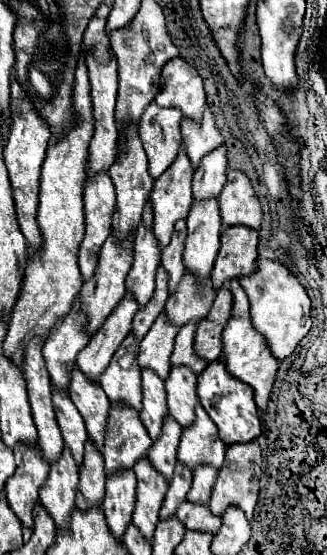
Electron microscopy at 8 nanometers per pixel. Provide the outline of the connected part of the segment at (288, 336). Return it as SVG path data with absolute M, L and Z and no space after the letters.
M259 259L257 271L249 277L241 277L239 283L249 297L251 321L255 325L255 331L259 331L265 337L271 355L277 361L289 357L297 347L297 343L311 329L311 313L309 313L311 305L303 285L281 263L267 261L267 259Z

